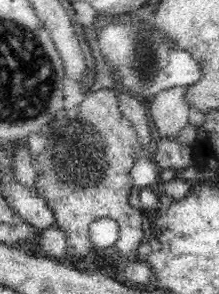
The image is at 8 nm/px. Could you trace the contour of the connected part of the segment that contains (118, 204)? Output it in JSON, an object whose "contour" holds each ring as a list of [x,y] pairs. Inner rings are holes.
{"contour":[[[106,88],[86,95],[88,97],[78,105],[63,109],[62,123],[52,121],[48,133],[42,133],[46,139],[38,155],[42,169],[36,195],[54,212],[55,227],[63,229],[66,238],[63,260],[75,263],[89,253],[120,252],[129,261],[135,261],[144,239],[142,223],[145,217],[141,210],[130,205],[128,196],[133,186],[131,171],[143,151],[134,126],[120,109],[119,91]],[[103,218],[116,221],[119,236],[111,247],[97,248],[90,239],[90,225]]]}

